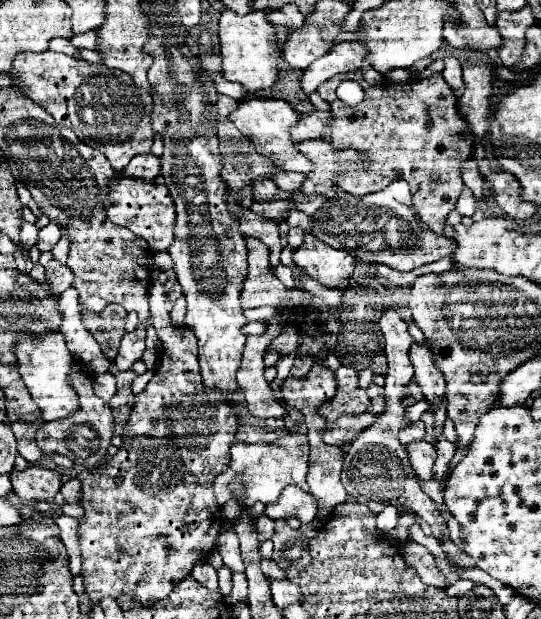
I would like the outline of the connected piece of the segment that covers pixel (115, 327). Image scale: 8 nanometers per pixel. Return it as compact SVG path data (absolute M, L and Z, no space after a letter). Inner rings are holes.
M118 304L108 305L100 314L84 314L84 324L96 338L96 342L102 348L102 354L108 360L114 360L118 354L118 346L122 336L126 334L124 322L126 322L126 311Z

